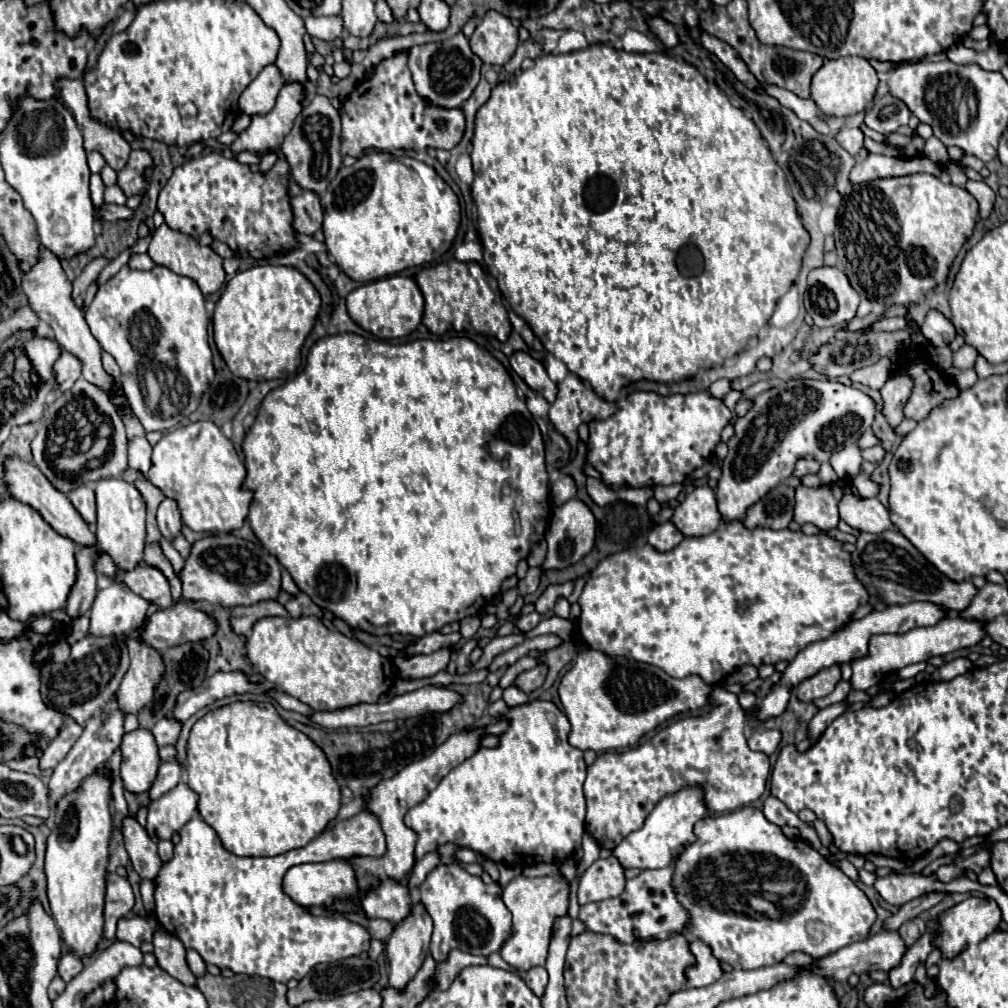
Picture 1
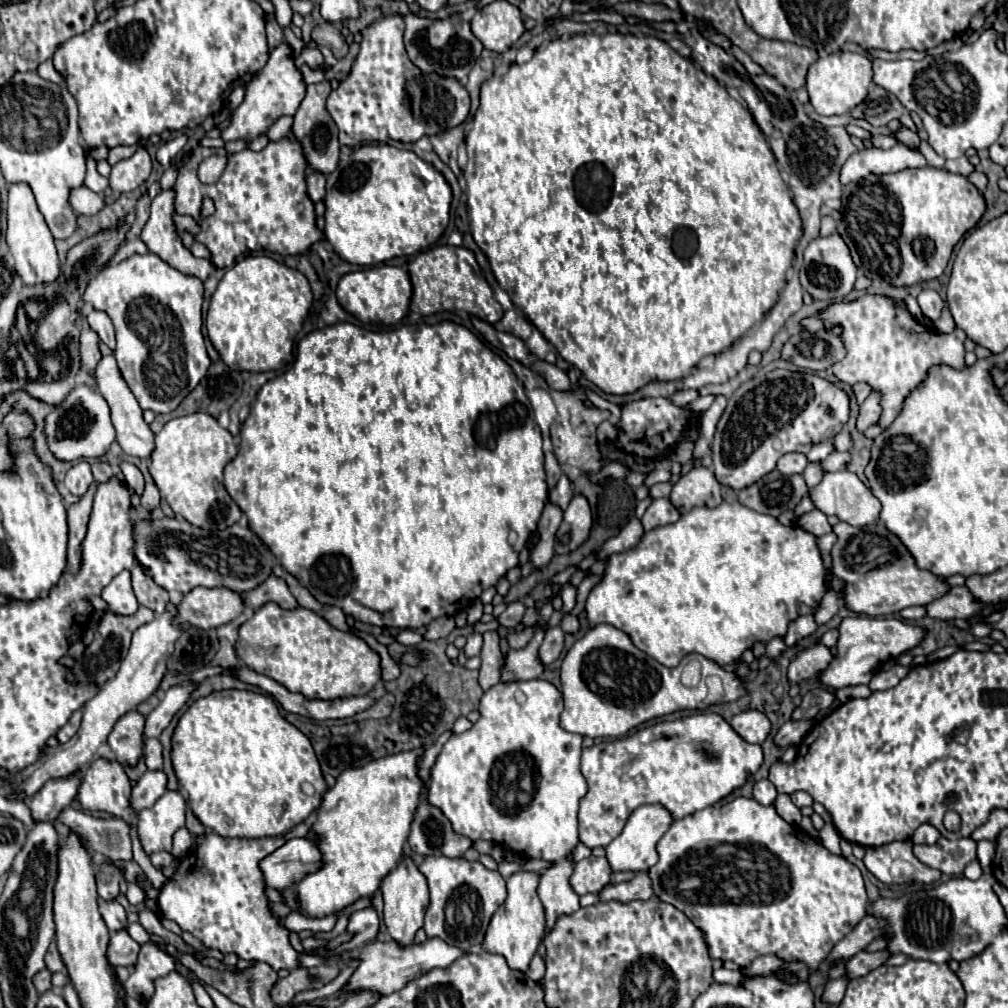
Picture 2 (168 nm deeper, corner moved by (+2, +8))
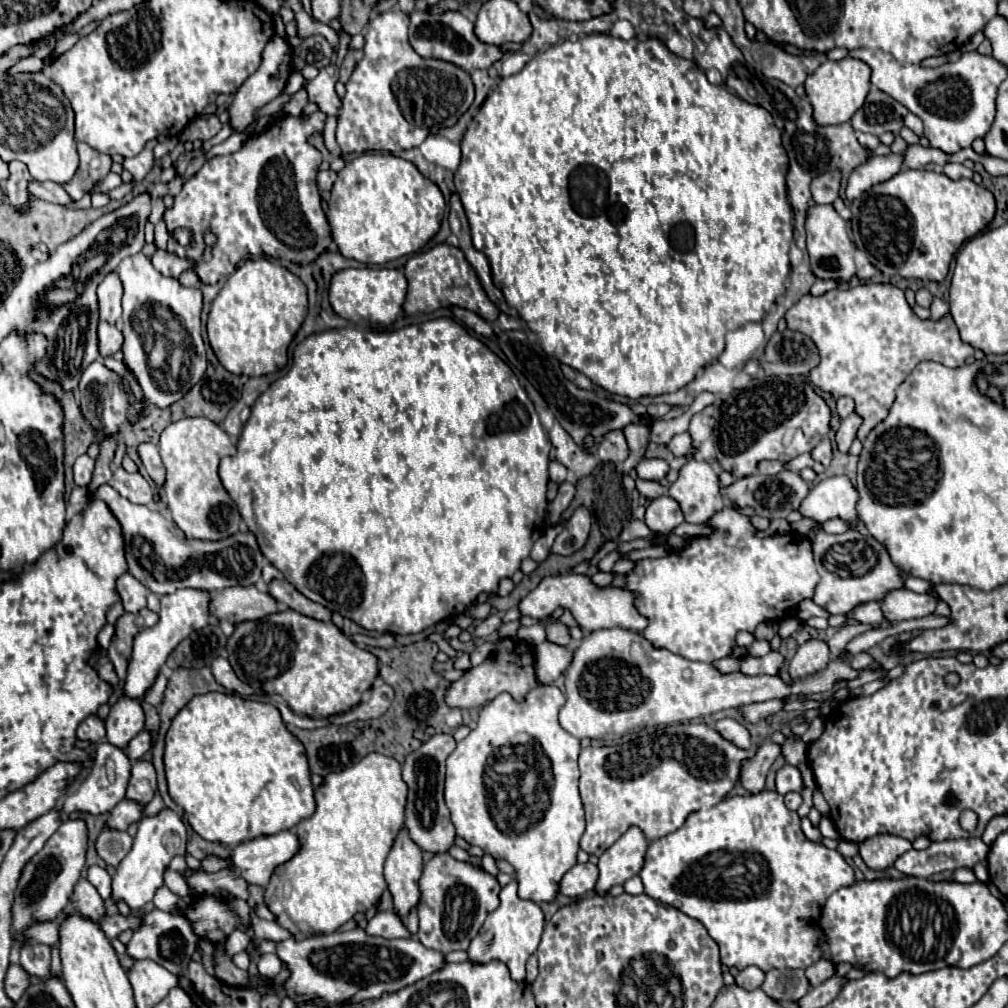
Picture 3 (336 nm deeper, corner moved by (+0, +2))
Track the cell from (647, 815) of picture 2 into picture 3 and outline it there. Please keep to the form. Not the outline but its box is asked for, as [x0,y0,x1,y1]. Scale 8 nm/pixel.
[596,826,650,894]

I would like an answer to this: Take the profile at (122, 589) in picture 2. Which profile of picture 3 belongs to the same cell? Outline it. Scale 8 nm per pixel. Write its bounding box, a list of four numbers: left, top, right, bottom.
[116,574,148,612]

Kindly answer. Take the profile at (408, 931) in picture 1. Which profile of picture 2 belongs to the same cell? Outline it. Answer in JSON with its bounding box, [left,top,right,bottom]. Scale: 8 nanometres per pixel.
[382,856,428,944]

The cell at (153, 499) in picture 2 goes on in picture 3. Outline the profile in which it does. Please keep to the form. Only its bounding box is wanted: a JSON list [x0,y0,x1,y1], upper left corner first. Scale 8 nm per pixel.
[110,468,154,506]

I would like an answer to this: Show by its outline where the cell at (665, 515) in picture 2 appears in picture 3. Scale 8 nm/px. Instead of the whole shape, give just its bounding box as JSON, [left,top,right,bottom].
[644,496,684,548]

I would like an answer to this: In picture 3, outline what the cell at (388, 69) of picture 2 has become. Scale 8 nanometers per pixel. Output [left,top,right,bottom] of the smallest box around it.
[336,12,474,154]

